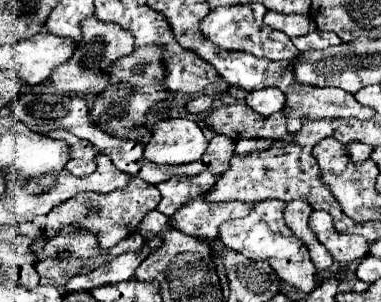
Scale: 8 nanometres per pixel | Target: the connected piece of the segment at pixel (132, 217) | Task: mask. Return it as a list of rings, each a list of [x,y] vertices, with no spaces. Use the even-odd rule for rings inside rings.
[[[132,178],[132,182],[126,188],[120,188],[120,190],[110,192],[110,194],[98,194],[98,192],[76,194],[74,198],[56,206],[48,214],[48,224],[44,230],[48,236],[52,236],[62,228],[62,224],[74,224],[78,228],[88,228],[100,236],[100,250],[106,252],[108,248],[118,244],[122,238],[136,232],[142,218],[148,212],[156,210],[158,202],[160,202],[160,190],[154,184],[148,184],[140,178]]]

